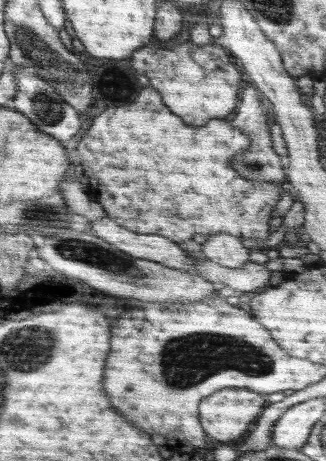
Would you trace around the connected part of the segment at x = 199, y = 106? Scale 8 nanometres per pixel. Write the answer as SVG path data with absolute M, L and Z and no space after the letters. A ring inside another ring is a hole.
M188 39L186 43L167 49L157 45L145 45L133 53L133 69L147 75L151 87L163 95L163 103L187 125L205 125L209 119L225 118L238 107L241 89L241 68L229 60L229 53L216 41L197 46ZM163 71L163 75L159 75Z

